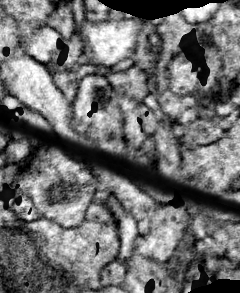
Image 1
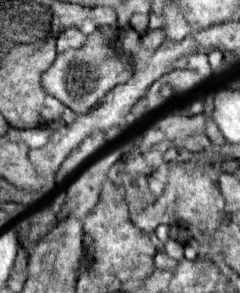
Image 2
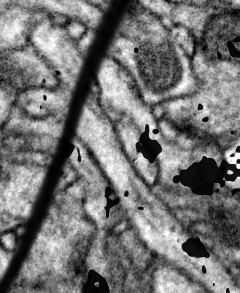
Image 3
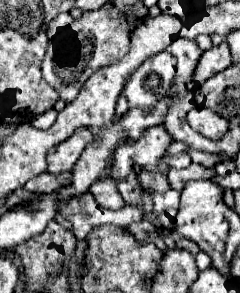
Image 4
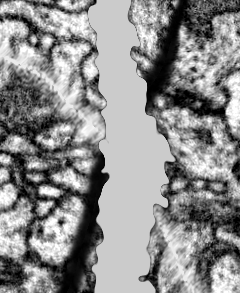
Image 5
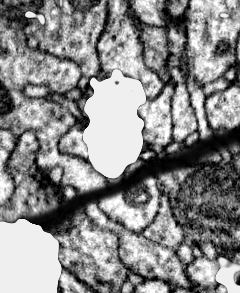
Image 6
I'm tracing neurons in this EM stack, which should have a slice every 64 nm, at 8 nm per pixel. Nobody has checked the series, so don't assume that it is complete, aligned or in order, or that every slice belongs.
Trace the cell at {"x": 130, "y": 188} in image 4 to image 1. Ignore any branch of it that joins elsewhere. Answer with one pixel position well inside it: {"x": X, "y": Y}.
{"x": 202, "y": 132}

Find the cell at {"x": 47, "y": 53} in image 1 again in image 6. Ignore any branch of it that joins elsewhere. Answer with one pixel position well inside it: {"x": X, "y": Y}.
{"x": 203, "y": 274}

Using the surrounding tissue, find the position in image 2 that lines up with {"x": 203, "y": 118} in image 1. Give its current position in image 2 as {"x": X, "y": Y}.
{"x": 154, "y": 209}

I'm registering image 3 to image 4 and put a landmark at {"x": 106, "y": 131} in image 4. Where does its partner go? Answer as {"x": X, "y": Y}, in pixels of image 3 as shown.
{"x": 103, "y": 124}

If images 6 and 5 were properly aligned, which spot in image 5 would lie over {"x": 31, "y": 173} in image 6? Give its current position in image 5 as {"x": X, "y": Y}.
{"x": 188, "y": 100}

